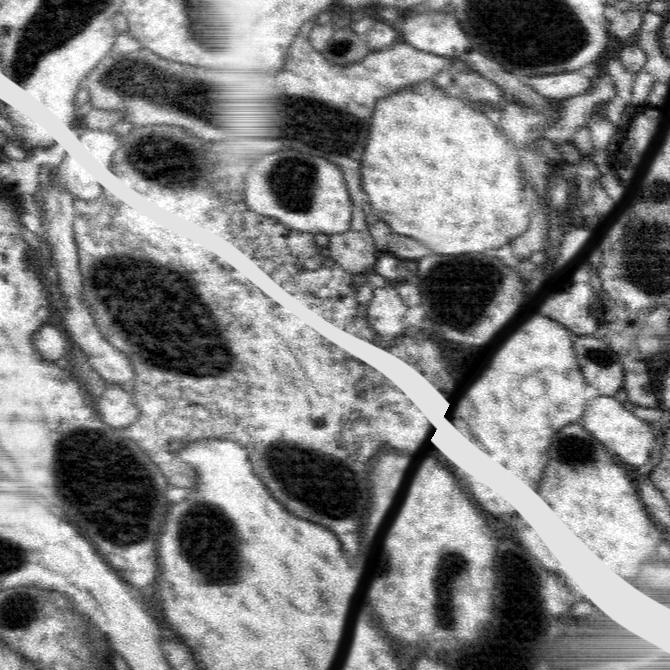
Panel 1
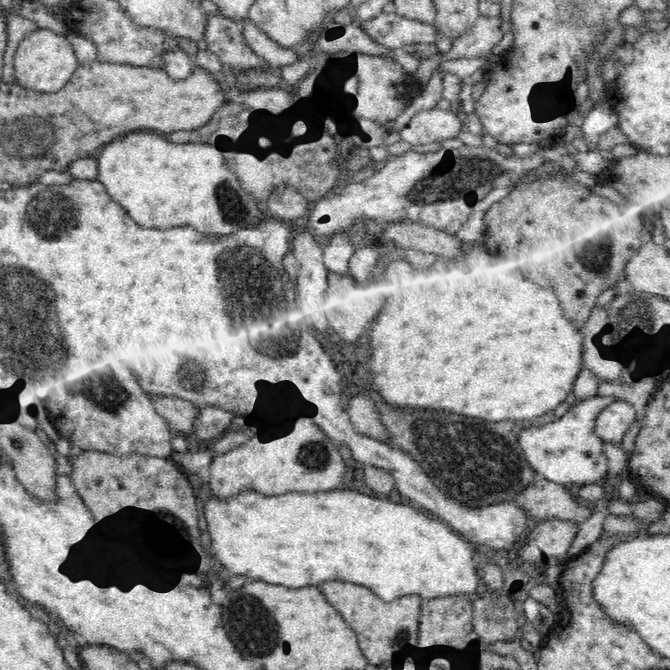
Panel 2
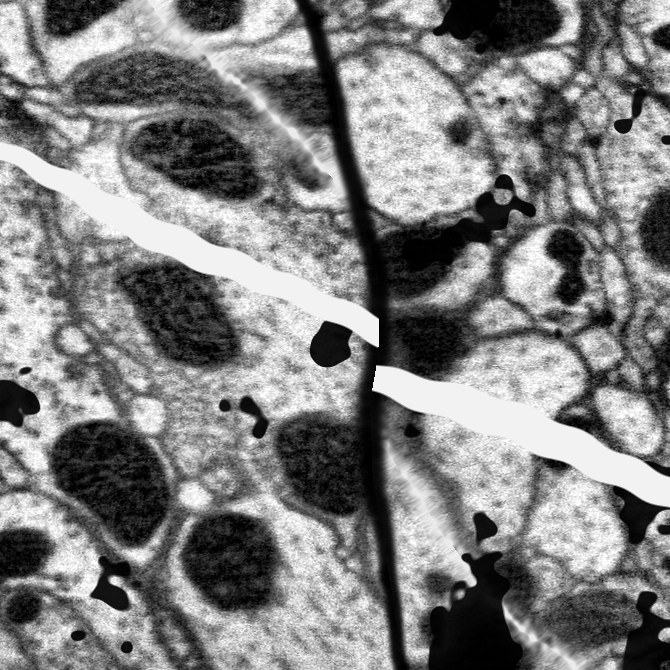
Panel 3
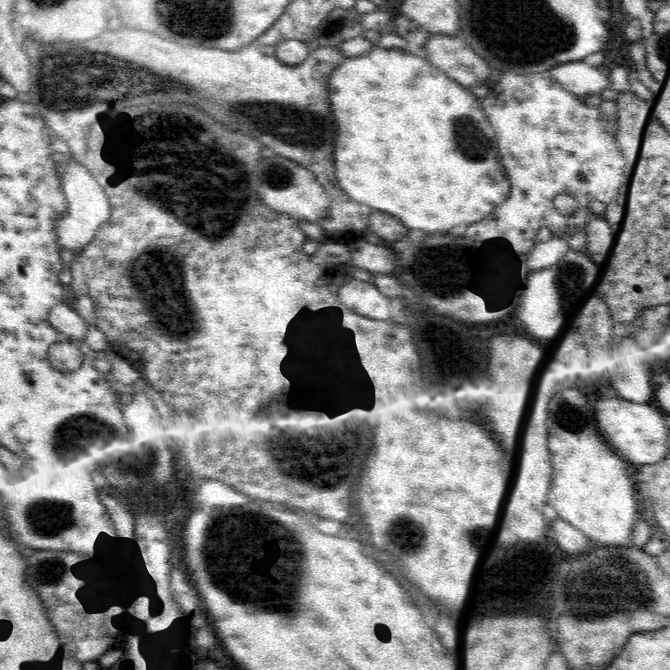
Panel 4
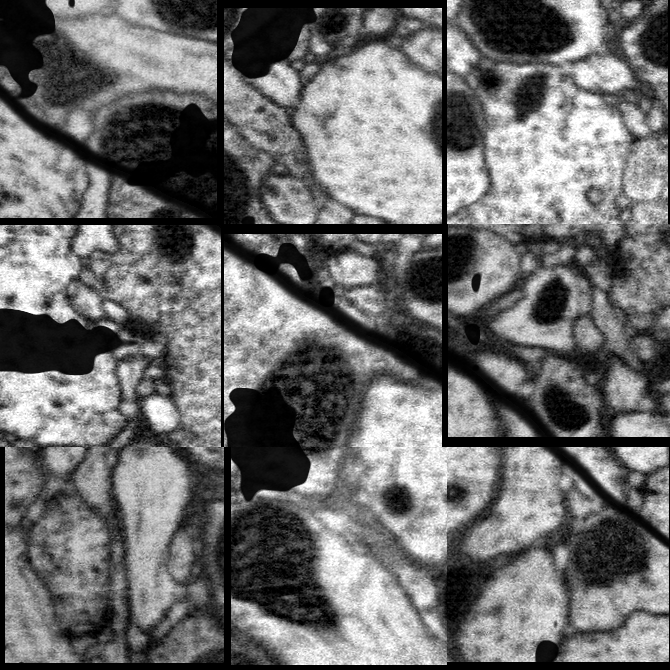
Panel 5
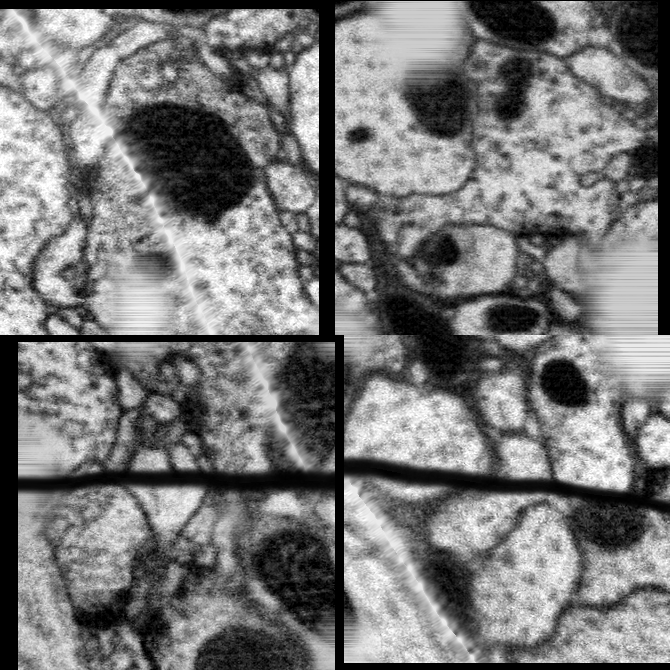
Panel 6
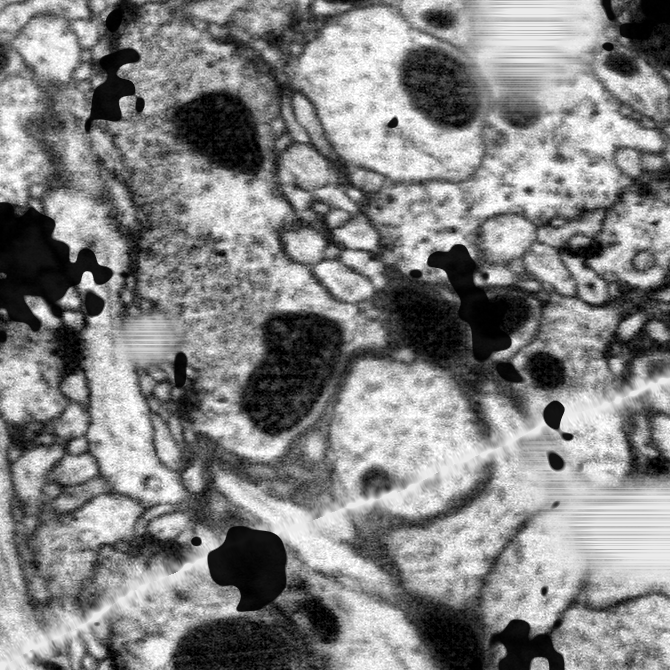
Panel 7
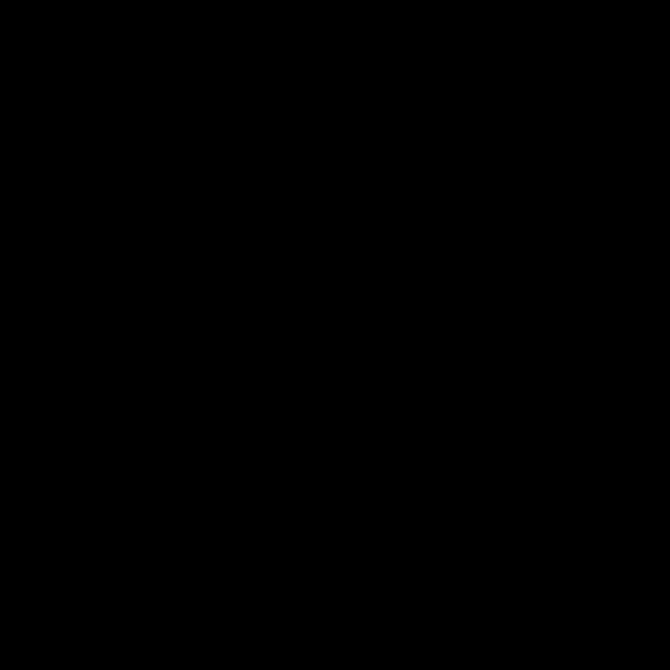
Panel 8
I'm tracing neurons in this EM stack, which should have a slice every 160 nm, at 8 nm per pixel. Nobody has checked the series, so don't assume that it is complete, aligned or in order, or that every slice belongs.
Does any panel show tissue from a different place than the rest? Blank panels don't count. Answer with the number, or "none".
2

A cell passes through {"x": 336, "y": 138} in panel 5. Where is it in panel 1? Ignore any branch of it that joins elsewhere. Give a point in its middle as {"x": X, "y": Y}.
{"x": 437, "y": 170}

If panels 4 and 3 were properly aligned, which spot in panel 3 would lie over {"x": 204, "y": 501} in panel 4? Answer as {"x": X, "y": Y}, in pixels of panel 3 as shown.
{"x": 202, "y": 512}

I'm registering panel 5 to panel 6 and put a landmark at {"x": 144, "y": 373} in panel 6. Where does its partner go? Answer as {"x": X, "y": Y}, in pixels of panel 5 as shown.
{"x": 129, "y": 333}

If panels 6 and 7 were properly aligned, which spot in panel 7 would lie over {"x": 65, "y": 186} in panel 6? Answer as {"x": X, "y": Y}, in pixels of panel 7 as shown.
{"x": 71, "y": 163}

